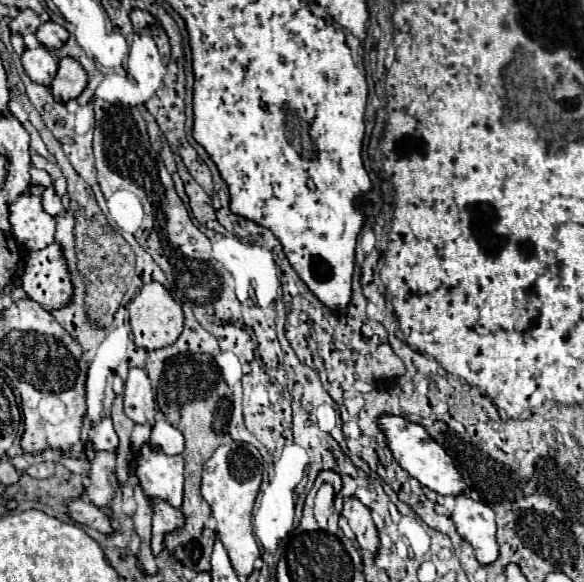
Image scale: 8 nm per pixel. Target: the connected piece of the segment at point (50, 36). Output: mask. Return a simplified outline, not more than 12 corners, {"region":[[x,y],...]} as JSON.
{"region":[[52,21],[42,23],[36,39],[44,47],[60,49],[68,31]]}

